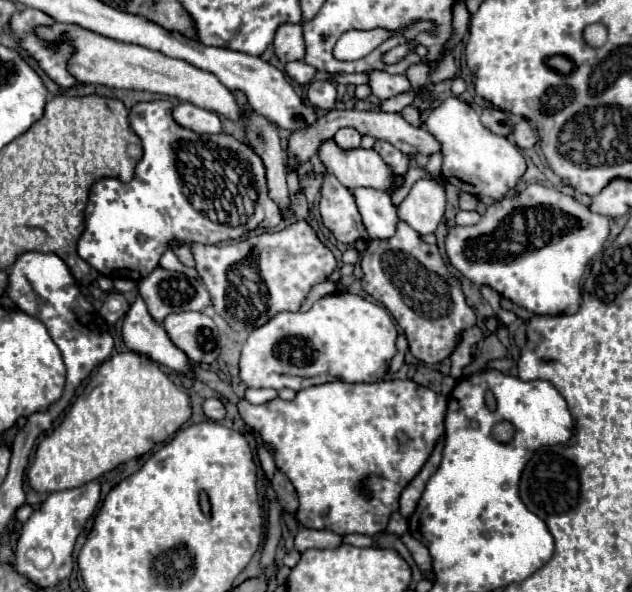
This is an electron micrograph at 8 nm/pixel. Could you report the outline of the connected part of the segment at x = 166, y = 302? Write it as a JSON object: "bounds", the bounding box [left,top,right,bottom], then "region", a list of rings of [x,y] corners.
{"bounds":[138,266,210,322],"region":[[[160,266],[138,284],[138,290],[156,322],[162,322],[172,312],[200,312],[210,304],[208,290],[204,290],[200,278],[188,278]]]}

